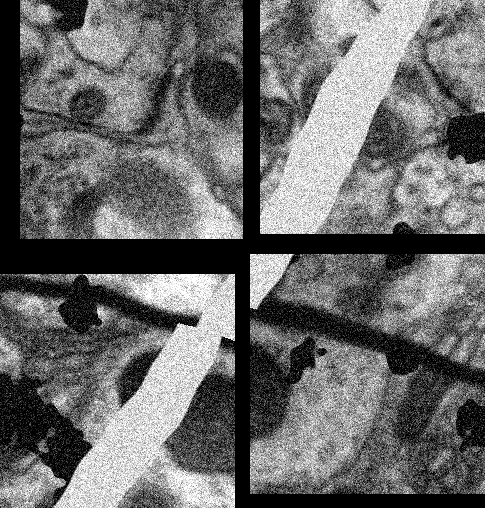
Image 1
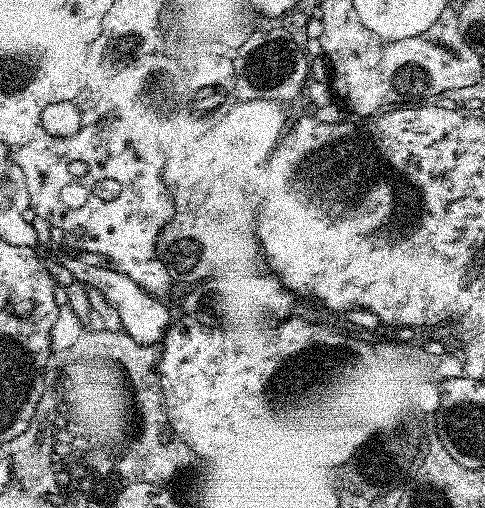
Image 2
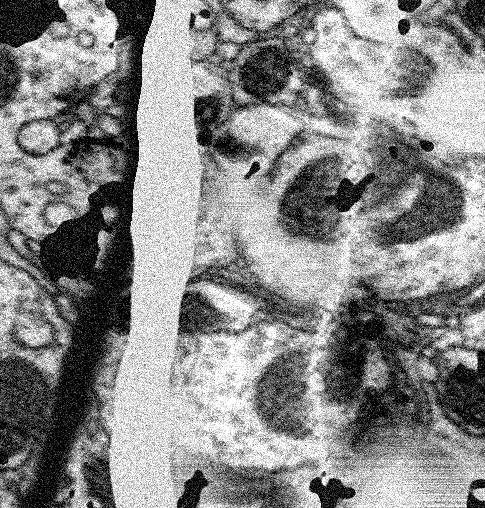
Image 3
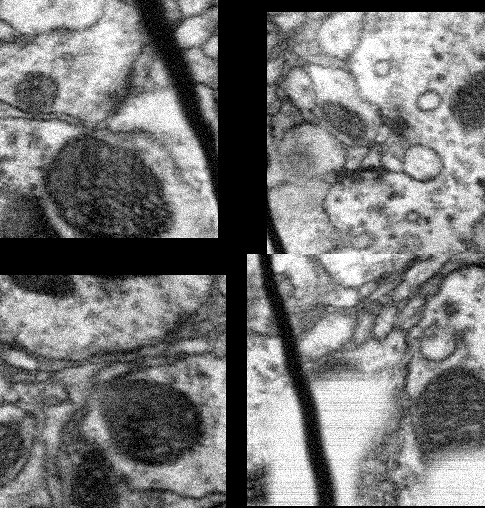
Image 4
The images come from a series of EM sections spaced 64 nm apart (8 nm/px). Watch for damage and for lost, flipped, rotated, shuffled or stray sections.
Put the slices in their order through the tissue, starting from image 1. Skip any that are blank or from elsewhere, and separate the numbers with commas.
1, 2, 3, 4

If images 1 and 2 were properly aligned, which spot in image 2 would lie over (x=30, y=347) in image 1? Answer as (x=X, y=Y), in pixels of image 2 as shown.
(x=462, y=342)

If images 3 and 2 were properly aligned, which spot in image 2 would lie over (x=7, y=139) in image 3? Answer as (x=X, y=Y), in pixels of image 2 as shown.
(x=32, y=118)

